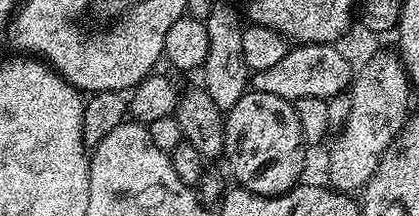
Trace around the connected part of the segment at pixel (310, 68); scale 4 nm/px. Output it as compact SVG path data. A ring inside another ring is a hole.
M307 42L287 49L284 60L272 68L251 73L249 89L280 96L286 102L296 103L305 98L331 99L343 93L352 82L352 63L337 45L329 42Z

